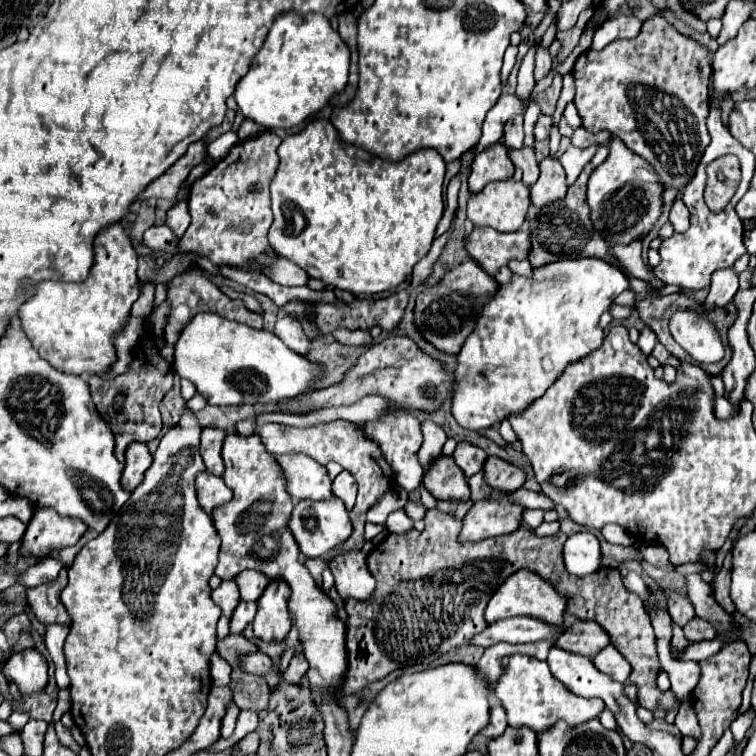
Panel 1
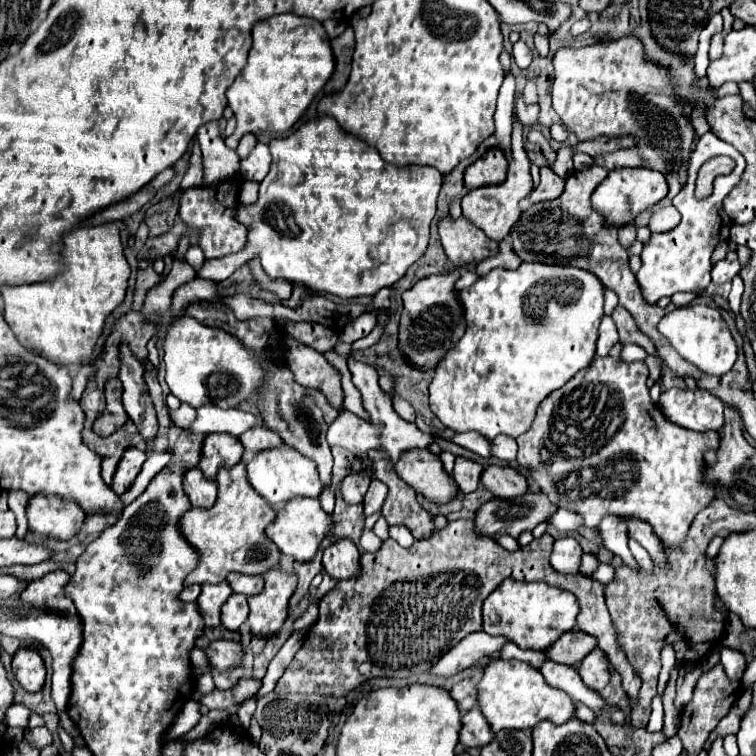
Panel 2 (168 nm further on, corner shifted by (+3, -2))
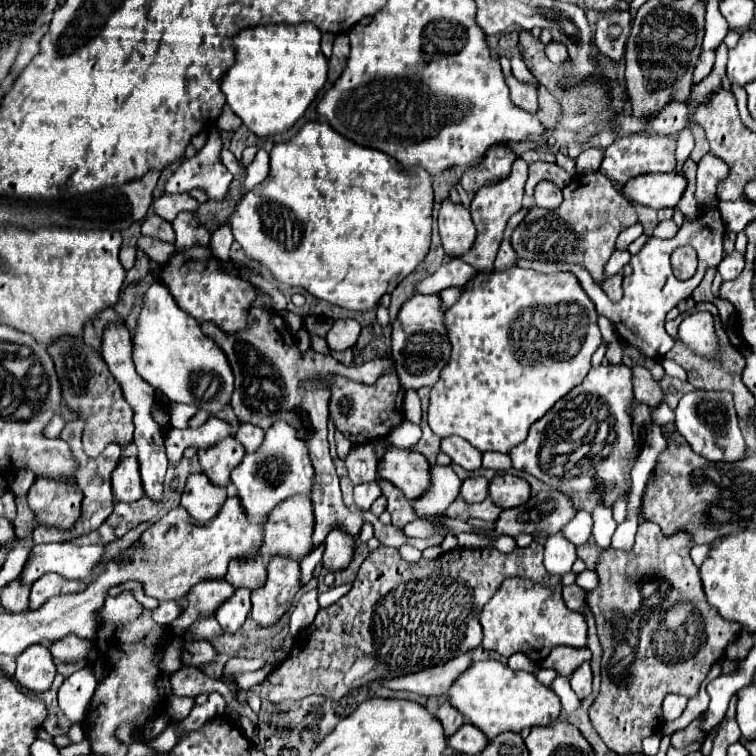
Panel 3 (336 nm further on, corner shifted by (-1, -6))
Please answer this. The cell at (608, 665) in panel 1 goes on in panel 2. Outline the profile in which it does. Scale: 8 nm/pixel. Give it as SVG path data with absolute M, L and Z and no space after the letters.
M595 648L579 666L577 672L581 674L581 680L585 682L585 686L589 686L591 690L601 690L607 686L609 682L609 672L607 672L607 662L605 656L599 648Z

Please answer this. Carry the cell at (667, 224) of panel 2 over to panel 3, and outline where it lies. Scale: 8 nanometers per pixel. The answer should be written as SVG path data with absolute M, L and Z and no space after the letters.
M663 220L663 222L657 224L653 236L657 236L657 238L673 238L677 234L677 230L679 228L677 228L675 220Z

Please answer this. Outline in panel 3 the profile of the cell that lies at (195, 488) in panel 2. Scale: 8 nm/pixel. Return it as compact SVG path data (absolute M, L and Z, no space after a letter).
M191 474L181 494L181 506L199 524L205 524L209 522L209 518L213 518L213 514L217 514L225 498L227 498L225 488L211 484L205 474Z

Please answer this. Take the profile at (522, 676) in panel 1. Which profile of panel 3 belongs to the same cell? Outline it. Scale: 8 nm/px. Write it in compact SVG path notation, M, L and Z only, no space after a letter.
M499 660L473 662L451 686L449 700L465 714L465 720L481 728L489 740L503 732L521 732L531 726L549 726L559 720L561 700L551 688L543 688L533 672L511 670Z

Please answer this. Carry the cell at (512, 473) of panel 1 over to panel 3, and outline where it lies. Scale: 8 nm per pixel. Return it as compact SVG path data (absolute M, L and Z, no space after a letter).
M499 474L489 484L489 496L499 508L513 508L529 500L531 486L513 474Z

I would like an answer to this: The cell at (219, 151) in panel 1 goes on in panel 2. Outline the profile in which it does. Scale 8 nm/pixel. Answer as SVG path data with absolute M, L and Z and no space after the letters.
M297 14L271 16L269 20L253 24L251 38L253 44L247 66L227 90L229 108L235 114L237 125L235 132L224 142L234 150L243 134L263 130L287 132L307 110L315 94L325 86L335 70L329 38L317 20L301 18Z

